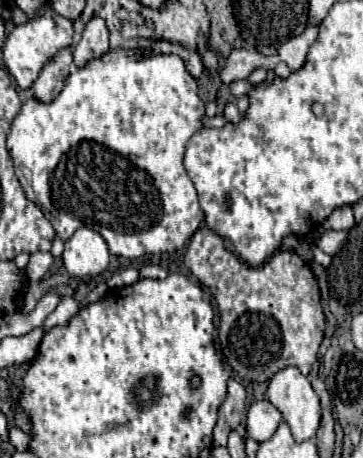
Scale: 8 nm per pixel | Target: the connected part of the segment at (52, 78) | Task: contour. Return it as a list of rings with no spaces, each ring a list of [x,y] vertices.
[[[63,47],[53,59],[49,59],[43,65],[37,81],[33,83],[33,91],[37,97],[41,97],[41,101],[51,101],[63,89],[71,63],[73,63],[73,49]]]

